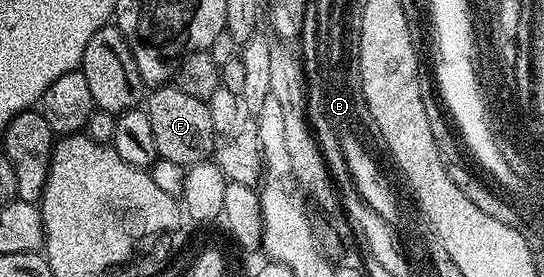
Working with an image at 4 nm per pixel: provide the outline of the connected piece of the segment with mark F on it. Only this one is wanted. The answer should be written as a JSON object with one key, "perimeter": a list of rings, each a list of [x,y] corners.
{"perimeter":[[[164,84],[147,95],[146,109],[154,127],[154,144],[160,158],[174,160],[174,164],[187,168],[213,157],[218,135],[214,120],[210,120],[207,101],[187,95],[176,84]]]}

